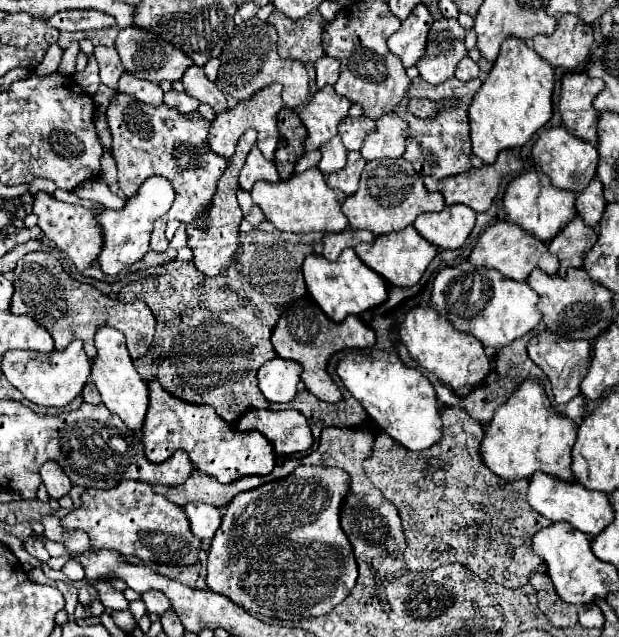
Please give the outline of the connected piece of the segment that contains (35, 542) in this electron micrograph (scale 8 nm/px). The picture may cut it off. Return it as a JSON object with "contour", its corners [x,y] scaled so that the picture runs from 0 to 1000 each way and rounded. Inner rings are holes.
{"contour":[[[48,840],[45,849],[39,852],[39,859],[42,859],[42,865],[45,865],[52,874],[65,878],[68,884],[74,884],[74,881],[81,878],[81,868],[74,865],[74,859],[71,859],[71,846],[68,846],[65,840]]]}

